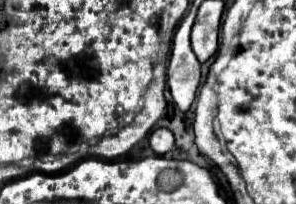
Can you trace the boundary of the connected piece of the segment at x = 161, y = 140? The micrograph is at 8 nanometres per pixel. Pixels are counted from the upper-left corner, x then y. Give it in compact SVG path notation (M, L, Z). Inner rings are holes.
M156 129L150 135L150 147L154 149L154 153L164 155L174 147L174 135L168 129Z

